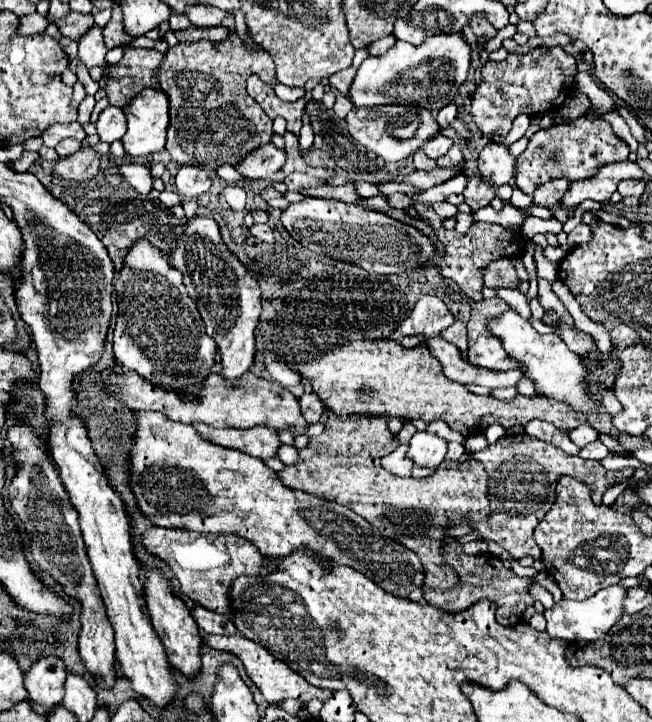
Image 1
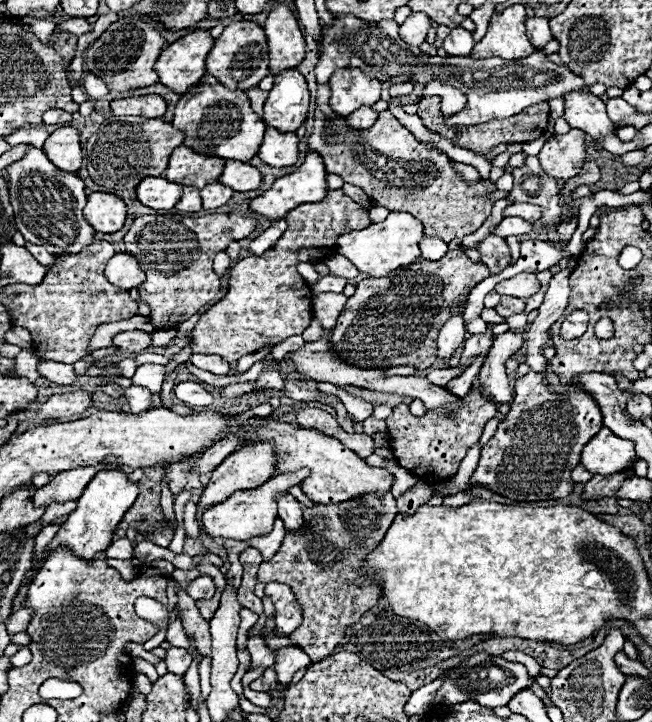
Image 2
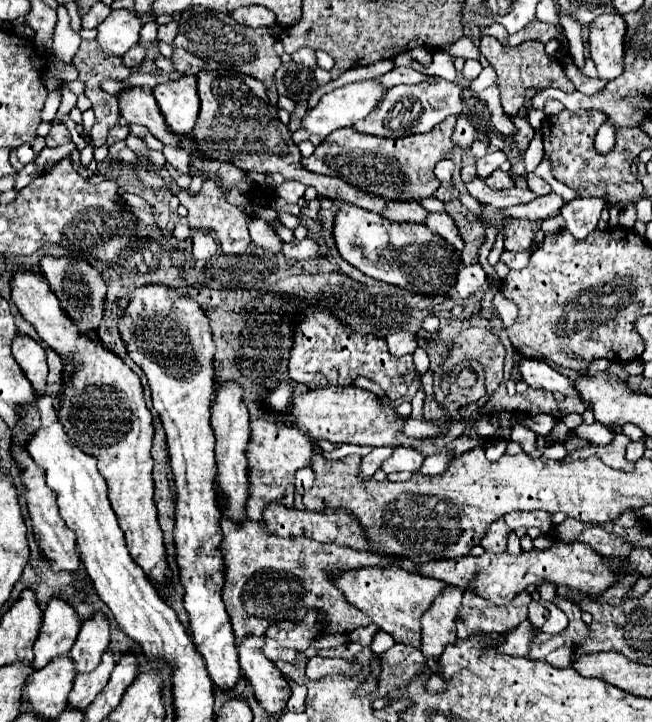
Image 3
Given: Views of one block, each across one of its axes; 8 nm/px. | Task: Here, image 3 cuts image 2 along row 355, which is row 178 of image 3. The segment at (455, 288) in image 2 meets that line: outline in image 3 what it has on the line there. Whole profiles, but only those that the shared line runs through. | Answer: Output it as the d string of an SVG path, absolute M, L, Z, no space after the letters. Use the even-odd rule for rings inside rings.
M456 116L442 120L428 134L410 134L406 138L374 138L368 134L360 134L352 128L342 128L330 134L322 144L314 150L310 158L304 158L302 164L306 170L314 174L342 178L350 182L350 186L358 186L358 190L366 190L368 194L378 194L386 202L398 200L422 200L434 196L440 186L440 180L434 176L434 166L448 158L454 150L452 130Z

